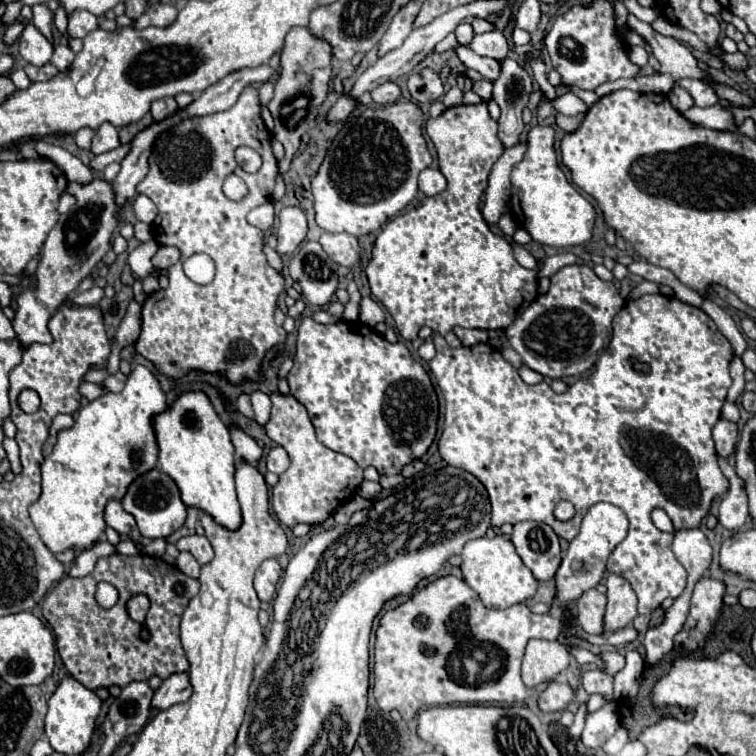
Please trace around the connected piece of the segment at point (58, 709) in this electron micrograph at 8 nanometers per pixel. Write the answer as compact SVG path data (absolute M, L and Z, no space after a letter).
M64 677L58 685L58 689L52 693L48 701L48 713L46 713L46 737L54 751L70 755L70 753L82 753L86 751L90 737L94 733L94 723L100 713L102 701L92 689L86 689L82 683L78 683L74 677Z

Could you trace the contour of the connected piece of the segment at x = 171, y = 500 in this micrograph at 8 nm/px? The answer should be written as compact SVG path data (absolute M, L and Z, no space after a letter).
M150 469L148 473L136 477L130 483L130 489L126 491L126 495L122 499L122 507L130 515L134 515L140 533L148 539L168 537L170 533L180 529L186 521L186 505L180 499L178 485L174 483L174 479L170 475L162 473L160 469Z

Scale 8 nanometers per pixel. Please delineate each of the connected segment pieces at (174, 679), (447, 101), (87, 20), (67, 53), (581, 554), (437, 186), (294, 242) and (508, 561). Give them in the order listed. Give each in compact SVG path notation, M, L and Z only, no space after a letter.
M174 673L162 681L158 691L154 693L152 707L168 709L170 705L182 703L190 699L190 677L188 673Z
M458 74L456 76L456 80L458 83L456 89L450 89L448 92L446 92L446 94L444 94L444 97L442 97L442 102L447 108L463 104L465 76Z
M74 13L74 17L68 17L68 35L84 39L90 31L98 29L98 17L92 13Z
M56 45L54 47L54 55L50 59L50 63L58 69L58 71L66 71L74 61L74 51L68 45Z
M596 503L588 509L588 513L582 519L582 527L580 533L570 541L570 547L560 563L560 569L556 573L556 601L558 601L558 609L560 609L560 621L562 621L562 635L566 639L584 639L588 643L596 643L596 645L612 645L614 643L614 635L608 633L604 635L590 635L586 633L578 623L576 623L576 613L574 613L574 603L578 601L578 597L586 591L598 585L598 581L604 575L606 569L606 561L610 557L610 553L614 551L614 547L626 539L628 533L628 519L624 515L622 509L618 509L612 503Z
M428 167L418 177L418 189L424 195L438 195L438 193L442 193L446 189L446 179L438 169Z
M284 207L280 211L280 225L278 225L278 247L280 255L290 255L298 249L298 245L306 239L308 221L306 213L300 207Z
M496 535L492 539L480 537L480 539L468 541L462 551L460 569L462 569L464 581L478 593L484 607L488 607L488 609L508 609L508 607L512 607L516 603L524 603L526 599L536 595L538 581L534 579L532 571L522 563L518 553L514 551L512 541L504 539L500 535Z

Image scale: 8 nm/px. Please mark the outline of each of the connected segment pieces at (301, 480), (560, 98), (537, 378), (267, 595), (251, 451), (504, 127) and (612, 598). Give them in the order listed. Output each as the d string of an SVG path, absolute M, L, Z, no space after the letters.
M274 391L270 399L272 413L266 423L266 435L284 447L290 457L288 471L280 475L280 481L272 489L272 509L280 523L288 527L294 527L296 523L322 523L344 501L356 495L362 483L362 469L350 457L318 443L306 407L292 393Z
M564 93L564 95L556 95L556 99L550 101L554 105L556 111L564 113L564 115L578 115L584 113L588 109L588 105L574 93Z
M522 365L522 367L518 369L518 373L520 373L520 377L522 377L526 383L530 383L530 385L536 385L536 383L542 383L542 381L544 381L544 377L542 377L540 373L532 371L532 369L526 367L526 365Z
M266 559L258 567L256 577L254 577L254 589L256 589L258 597L260 597L260 601L270 601L274 597L280 573L282 573L282 569L280 569L276 559Z
M236 423L230 425L230 437L236 449L236 455L252 465L258 463L258 459L262 457L262 447L258 447L258 443L254 439L250 439Z
M506 57L502 61L500 77L494 81L492 101L500 107L498 119L498 137L504 147L512 147L520 141L520 133L524 129L522 109L528 105L532 93L532 77L530 73L514 59Z
M608 575L606 581L606 613L604 613L604 629L606 631L618 631L624 629L636 613L636 593L632 591L630 583L622 579L620 575Z

